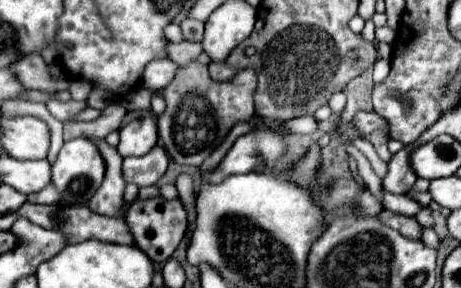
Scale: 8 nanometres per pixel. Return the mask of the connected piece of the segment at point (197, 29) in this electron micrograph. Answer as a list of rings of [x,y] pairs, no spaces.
[[[186,19],[186,21],[182,21],[182,33],[184,33],[186,41],[202,41],[204,23],[196,21],[196,19]]]

